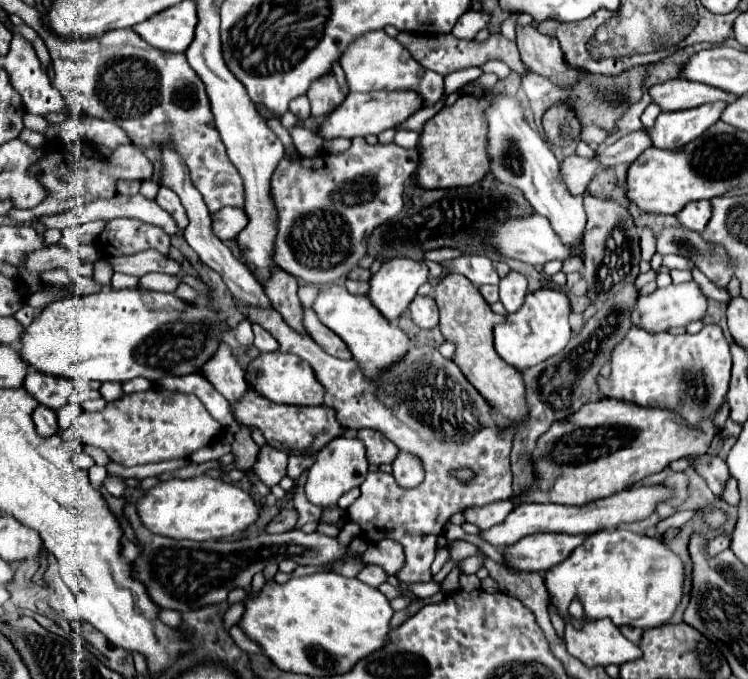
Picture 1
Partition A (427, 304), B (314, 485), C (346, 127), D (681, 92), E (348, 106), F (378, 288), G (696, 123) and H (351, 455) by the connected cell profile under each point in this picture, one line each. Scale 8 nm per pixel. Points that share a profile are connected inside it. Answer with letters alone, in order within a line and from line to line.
A
B H
C E
D
F
G

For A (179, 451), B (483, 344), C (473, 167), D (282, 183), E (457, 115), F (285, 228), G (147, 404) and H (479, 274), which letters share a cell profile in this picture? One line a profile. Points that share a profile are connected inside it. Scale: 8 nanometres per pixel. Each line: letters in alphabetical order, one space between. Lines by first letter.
A G
B
C E
D F
H

